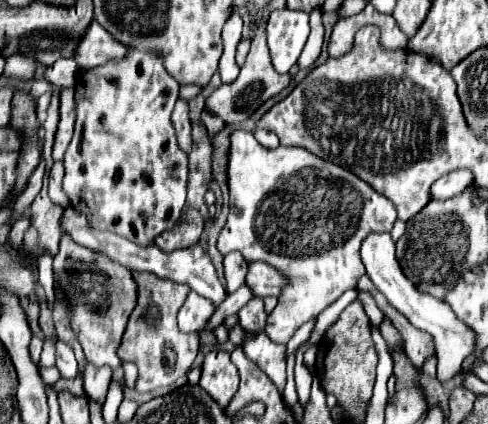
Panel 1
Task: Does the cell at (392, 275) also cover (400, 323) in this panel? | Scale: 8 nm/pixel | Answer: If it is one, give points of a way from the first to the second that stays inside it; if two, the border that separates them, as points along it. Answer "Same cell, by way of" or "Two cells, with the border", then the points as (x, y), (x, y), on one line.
Two cells, with the border (365, 273), (368, 274), (374, 285), (386, 296), (389, 304), (408, 319), (409, 324), (415, 325), (426, 333)

